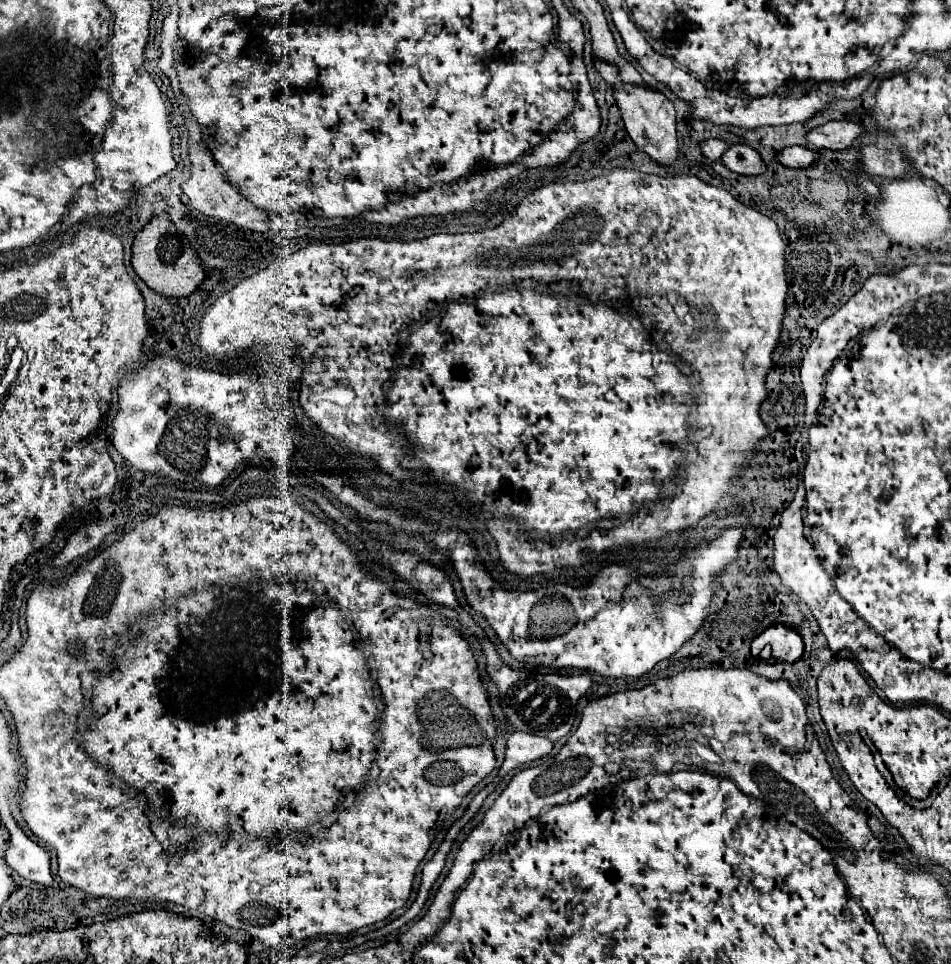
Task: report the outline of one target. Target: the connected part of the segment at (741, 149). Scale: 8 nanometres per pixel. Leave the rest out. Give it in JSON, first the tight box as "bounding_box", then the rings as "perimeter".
{"bounding_box":[723,144,767,174],"perimeter":[[[737,144],[737,146],[731,146],[725,154],[723,154],[723,164],[737,172],[737,174],[763,174],[767,170],[765,162],[761,160],[759,152],[753,150],[751,146],[747,144]]]}

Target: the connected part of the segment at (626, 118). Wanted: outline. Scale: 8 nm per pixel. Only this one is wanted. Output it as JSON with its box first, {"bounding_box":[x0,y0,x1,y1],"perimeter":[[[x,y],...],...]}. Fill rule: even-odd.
{"bounding_box":[593,58,679,164],"perimeter":[[[593,58],[593,64],[597,68],[597,72],[601,74],[601,78],[613,88],[613,96],[617,100],[617,106],[621,110],[625,128],[631,136],[631,140],[645,152],[649,154],[655,162],[659,164],[673,164],[679,156],[679,148],[677,148],[677,130],[675,130],[675,110],[673,104],[657,90],[645,86],[645,84],[629,84],[623,82],[619,78],[619,68],[601,60],[601,58]]]}

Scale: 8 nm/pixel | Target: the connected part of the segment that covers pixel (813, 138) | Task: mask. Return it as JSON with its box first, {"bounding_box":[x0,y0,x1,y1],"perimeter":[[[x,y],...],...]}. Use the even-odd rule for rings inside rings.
{"bounding_box":[807,122,865,150],"perimeter":[[[827,122],[807,134],[807,146],[813,146],[817,150],[847,150],[863,134],[865,128],[857,122]]]}

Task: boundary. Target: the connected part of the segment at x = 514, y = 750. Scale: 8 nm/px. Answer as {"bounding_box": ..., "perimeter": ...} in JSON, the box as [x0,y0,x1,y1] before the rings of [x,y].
{"bounding_box":[497,732,553,782],"perimeter":[[[515,732],[509,736],[507,742],[507,752],[505,752],[505,762],[497,774],[497,782],[511,772],[513,768],[525,764],[525,762],[533,762],[539,760],[541,756],[549,754],[553,750],[553,740],[537,736],[537,734],[529,734],[529,732]]]}

